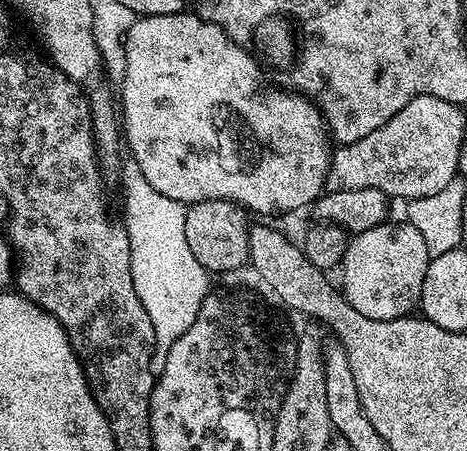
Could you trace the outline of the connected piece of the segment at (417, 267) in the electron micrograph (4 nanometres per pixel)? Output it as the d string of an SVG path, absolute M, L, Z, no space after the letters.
M386 221L375 229L358 231L348 240L345 256L341 259L339 273L341 273L340 290L346 301L363 317L372 319L400 319L408 316L409 311L421 302L421 290L423 289L423 277L427 277L429 268L429 241L419 229L412 226L408 221L393 223Z

